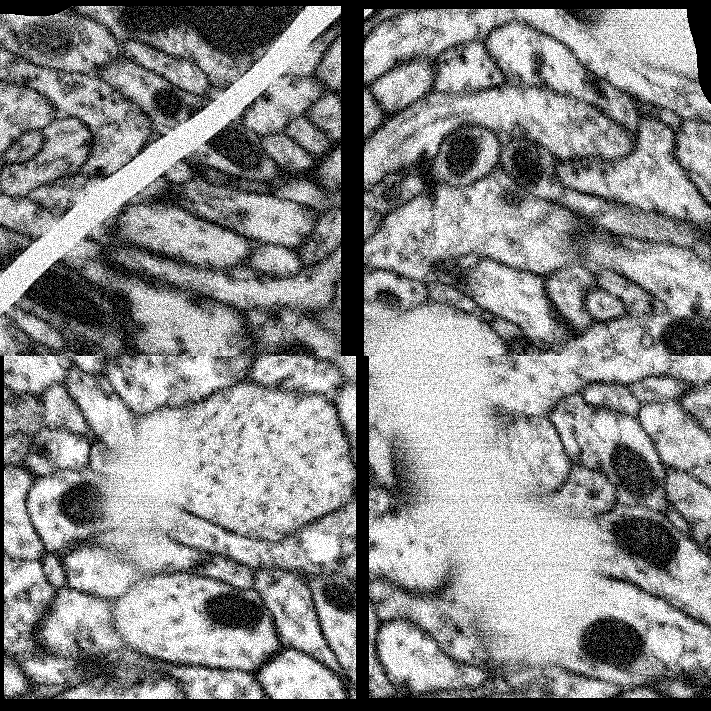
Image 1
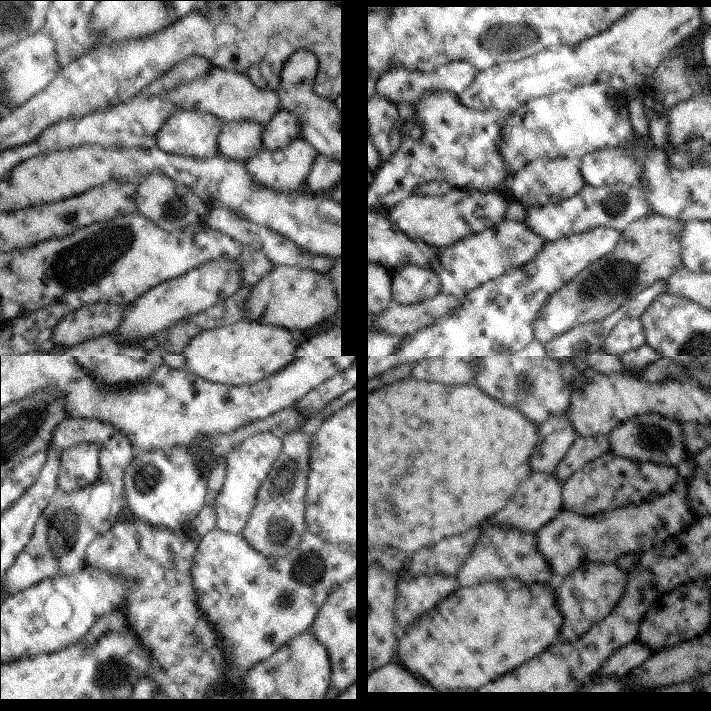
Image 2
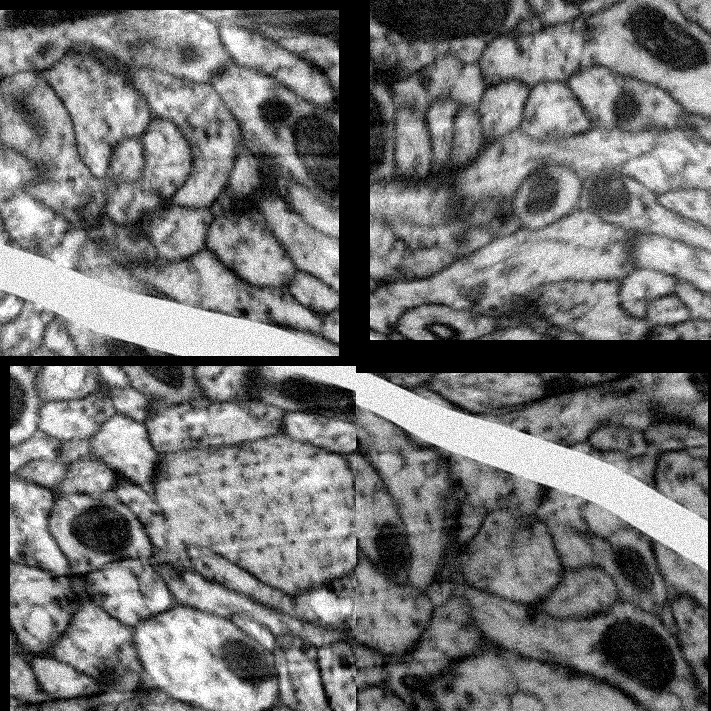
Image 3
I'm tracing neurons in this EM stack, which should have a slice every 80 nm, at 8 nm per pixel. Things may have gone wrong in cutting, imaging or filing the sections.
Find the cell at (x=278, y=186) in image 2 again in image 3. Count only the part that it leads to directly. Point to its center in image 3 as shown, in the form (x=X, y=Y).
(x=442, y=120)

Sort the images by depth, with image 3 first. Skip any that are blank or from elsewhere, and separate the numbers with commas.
3, 1, 2

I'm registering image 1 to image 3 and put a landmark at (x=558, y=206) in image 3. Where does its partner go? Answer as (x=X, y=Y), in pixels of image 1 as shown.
(x=479, y=167)

